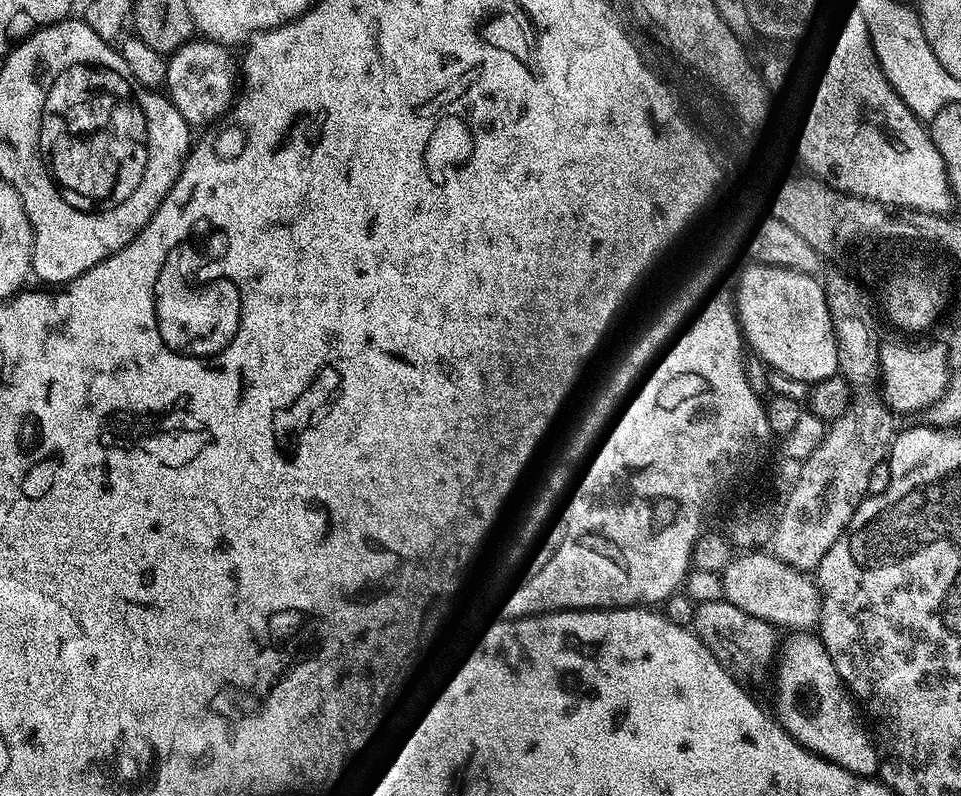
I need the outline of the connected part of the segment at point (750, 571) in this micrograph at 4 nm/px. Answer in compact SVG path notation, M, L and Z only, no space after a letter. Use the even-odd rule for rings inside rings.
M748 550L744 553L748 560L741 560L737 555L740 564L736 564L736 568L729 568L727 565L724 568L728 571L728 585L722 588L725 601L744 611L746 616L765 620L780 630L812 628L819 622L820 588L811 575L784 564L782 560L776 560L764 550Z

